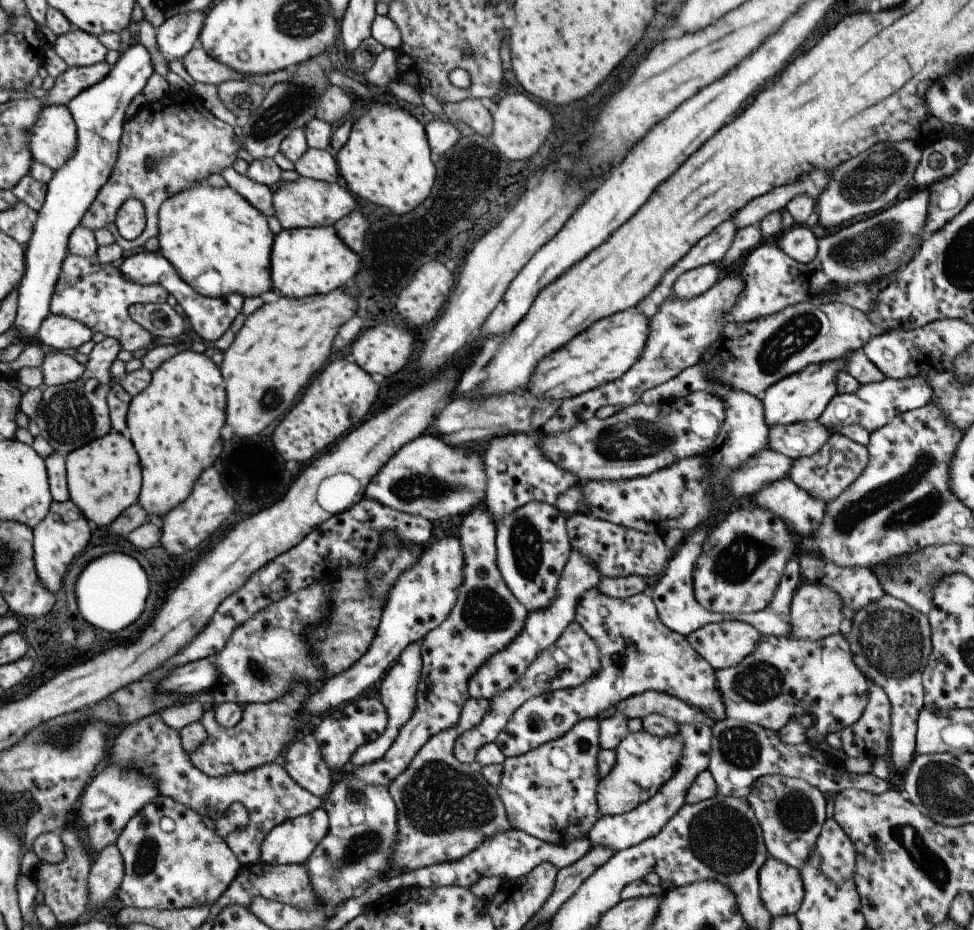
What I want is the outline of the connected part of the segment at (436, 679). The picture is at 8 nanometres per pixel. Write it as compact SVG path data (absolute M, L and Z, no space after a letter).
M484 502L463 516L459 533L458 543L463 553L462 581L447 618L418 642L422 660L418 680L421 690L416 690L415 708L379 760L355 767L343 777L353 777L370 785L389 786L431 735L457 724L461 707L470 697L468 680L471 675L491 655L503 650L523 628L528 612L499 574L494 545L495 523L484 508Z

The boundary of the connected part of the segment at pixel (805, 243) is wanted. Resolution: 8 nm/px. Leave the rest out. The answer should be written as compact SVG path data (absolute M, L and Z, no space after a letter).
M793 226L789 232L779 236L775 244L797 263L808 263L815 258L817 252L817 241L806 226Z

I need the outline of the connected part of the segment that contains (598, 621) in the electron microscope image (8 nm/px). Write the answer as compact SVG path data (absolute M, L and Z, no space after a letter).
M591 587L579 597L578 604L575 605L573 621L585 631L585 634L589 635L599 649L600 669L575 688L554 690L523 702L509 717L507 724L494 740L505 758L526 753L528 750L555 740L564 735L576 722L595 719L601 710L643 691L657 691L671 695L709 715L713 721L721 720L726 716L720 692L716 690L715 671L691 648L682 634L662 624L648 591L621 600L605 596L597 587Z

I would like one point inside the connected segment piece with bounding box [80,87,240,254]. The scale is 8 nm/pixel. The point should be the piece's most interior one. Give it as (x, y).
(175, 146)

